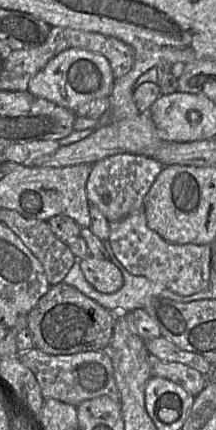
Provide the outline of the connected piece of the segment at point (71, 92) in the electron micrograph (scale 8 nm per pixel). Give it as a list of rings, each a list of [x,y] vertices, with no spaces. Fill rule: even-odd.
[[[69,48],[53,57],[29,82],[33,95],[74,111],[97,98],[109,97],[115,83],[111,65],[103,55],[83,48]]]

